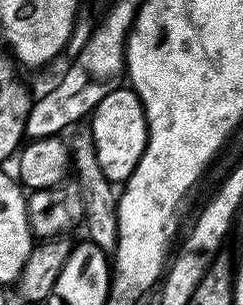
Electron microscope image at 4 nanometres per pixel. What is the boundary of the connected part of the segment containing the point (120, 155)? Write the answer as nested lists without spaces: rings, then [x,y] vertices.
[[[122,85],[95,107],[89,123],[97,161],[101,161],[101,173],[105,173],[105,177],[113,185],[126,183],[133,169],[137,169],[137,161],[141,161],[141,153],[145,153],[147,144],[147,118],[142,101],[130,86]]]

